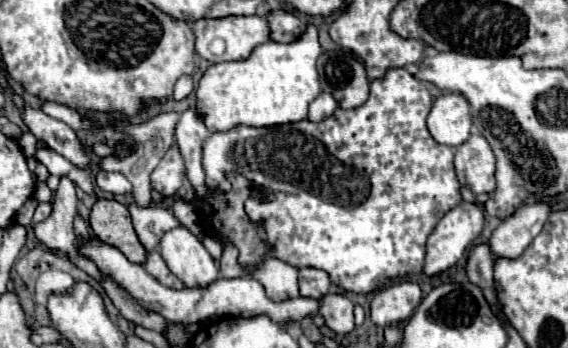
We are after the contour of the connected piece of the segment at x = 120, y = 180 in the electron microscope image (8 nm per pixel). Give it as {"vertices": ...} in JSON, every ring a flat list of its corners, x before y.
{"vertices":[[97,174,97,186,111,194,131,194,131,183,123,174]]}

